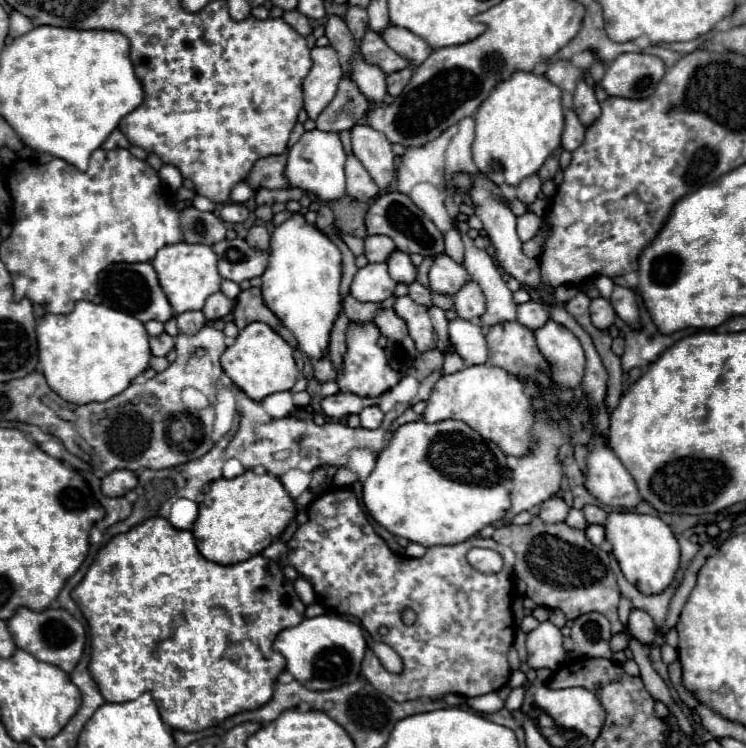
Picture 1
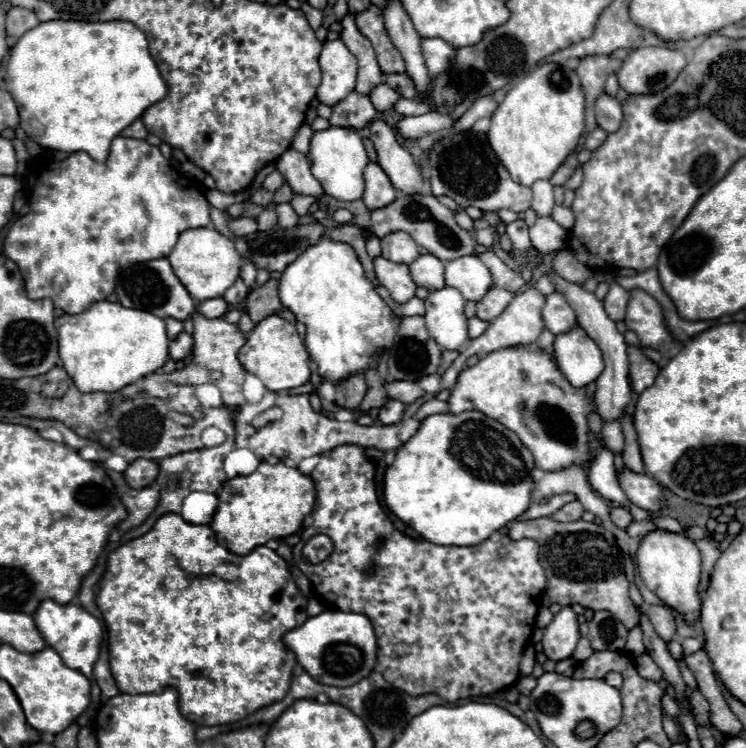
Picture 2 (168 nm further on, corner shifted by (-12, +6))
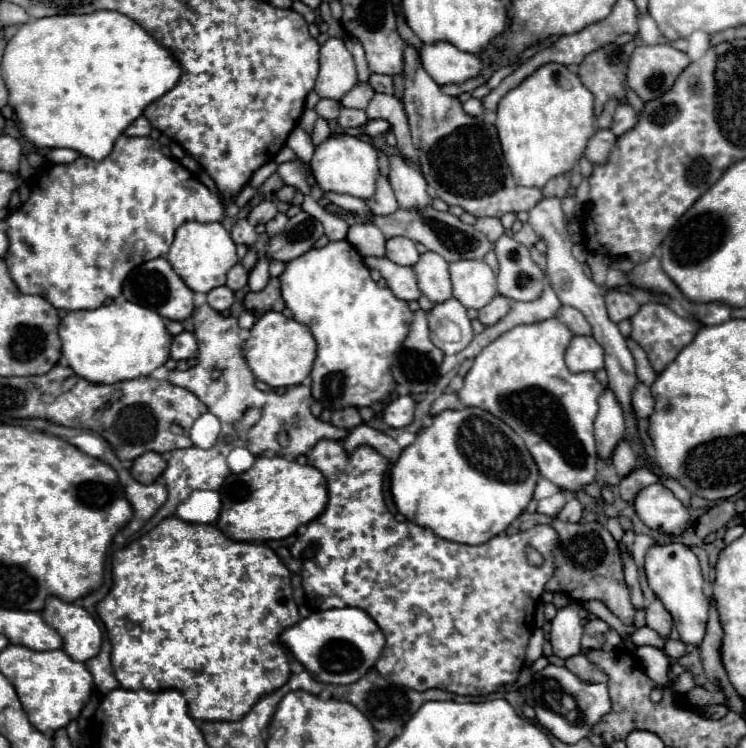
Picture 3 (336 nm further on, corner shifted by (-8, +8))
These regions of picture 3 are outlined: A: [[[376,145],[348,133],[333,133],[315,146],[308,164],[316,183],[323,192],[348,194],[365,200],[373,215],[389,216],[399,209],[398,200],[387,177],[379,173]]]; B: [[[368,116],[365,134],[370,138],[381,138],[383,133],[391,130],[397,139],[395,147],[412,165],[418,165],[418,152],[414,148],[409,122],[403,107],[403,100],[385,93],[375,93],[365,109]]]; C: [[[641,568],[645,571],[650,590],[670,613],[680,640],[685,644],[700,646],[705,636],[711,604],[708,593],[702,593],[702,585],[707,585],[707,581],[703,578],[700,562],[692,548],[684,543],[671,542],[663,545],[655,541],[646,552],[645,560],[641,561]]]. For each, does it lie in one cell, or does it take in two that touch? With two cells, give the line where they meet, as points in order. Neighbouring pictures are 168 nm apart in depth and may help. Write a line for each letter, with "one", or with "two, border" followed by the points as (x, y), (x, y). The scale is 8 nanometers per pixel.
A: two, border (380, 173), (375, 178), (374, 192), (365, 200)
B: two, border (369, 120), (384, 118), (391, 125), (391, 129)
C: one

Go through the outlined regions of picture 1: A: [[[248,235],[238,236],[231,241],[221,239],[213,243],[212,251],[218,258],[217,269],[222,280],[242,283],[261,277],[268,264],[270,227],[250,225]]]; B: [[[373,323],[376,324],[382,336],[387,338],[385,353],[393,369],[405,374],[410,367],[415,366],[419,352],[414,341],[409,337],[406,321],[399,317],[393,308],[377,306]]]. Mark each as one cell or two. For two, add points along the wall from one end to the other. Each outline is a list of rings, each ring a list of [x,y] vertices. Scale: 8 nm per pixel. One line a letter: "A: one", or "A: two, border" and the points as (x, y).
A: two, border (244, 236), (244, 240), (249, 245), (266, 252)
B: one

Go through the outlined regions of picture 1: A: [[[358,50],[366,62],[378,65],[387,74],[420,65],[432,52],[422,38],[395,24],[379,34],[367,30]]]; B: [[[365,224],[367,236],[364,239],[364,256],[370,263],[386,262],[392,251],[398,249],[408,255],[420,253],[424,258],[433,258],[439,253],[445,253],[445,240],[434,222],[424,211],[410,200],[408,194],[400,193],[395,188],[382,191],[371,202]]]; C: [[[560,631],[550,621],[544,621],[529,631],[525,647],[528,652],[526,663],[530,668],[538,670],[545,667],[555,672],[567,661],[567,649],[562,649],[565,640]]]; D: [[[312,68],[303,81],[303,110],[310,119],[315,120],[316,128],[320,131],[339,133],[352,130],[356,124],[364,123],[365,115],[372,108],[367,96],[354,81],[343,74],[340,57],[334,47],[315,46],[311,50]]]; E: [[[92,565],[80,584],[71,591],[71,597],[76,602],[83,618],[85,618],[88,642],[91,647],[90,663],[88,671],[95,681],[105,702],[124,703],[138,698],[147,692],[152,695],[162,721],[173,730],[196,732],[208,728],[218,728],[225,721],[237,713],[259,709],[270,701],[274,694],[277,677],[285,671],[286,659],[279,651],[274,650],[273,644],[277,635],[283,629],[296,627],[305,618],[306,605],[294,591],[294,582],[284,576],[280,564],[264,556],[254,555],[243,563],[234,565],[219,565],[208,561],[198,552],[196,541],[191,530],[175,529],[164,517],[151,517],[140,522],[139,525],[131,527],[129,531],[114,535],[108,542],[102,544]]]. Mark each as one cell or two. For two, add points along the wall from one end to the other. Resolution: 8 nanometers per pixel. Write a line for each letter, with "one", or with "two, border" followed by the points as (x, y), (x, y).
A: two, border (379, 33), (379, 36), (390, 47), (404, 55), (412, 66)
B: two, border (367, 235), (385, 234), (397, 248)
C: one
D: two, border (343, 74), (338, 81), (331, 101), (315, 120)
E: one

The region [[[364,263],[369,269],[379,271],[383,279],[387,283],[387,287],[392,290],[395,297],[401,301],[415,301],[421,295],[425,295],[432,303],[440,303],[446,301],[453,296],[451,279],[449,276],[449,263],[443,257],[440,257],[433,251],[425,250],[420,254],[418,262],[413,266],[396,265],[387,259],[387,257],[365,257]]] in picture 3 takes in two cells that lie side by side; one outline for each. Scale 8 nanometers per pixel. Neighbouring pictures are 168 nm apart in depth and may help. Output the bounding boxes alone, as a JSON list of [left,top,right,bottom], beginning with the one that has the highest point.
[[412,250,453,303],[364,256,422,302]]

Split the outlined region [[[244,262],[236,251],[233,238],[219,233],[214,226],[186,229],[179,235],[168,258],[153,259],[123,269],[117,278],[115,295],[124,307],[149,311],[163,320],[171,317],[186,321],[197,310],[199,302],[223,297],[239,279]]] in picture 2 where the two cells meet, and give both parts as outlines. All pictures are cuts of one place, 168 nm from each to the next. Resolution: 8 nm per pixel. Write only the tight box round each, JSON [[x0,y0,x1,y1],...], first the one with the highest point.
[[167,225,245,303],[115,258,198,321]]

